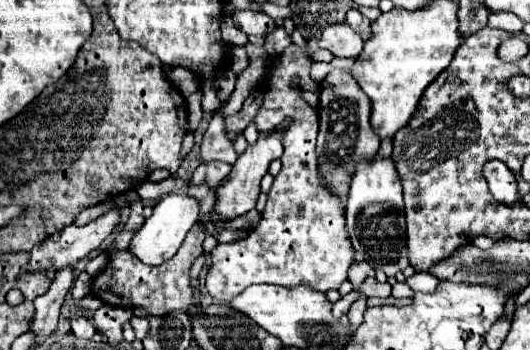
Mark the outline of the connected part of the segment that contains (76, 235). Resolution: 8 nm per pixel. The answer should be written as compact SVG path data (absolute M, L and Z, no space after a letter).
M110 210L108 214L104 214L104 216L100 216L100 218L92 220L92 222L88 222L86 226L74 226L74 224L66 226L66 228L62 230L62 236L60 236L58 242L46 238L46 240L42 240L40 244L36 244L36 246L30 250L30 260L28 260L26 270L30 270L30 272L46 272L46 270L50 270L50 268L60 270L60 268L66 268L66 266L74 266L78 260L86 258L92 250L96 250L96 248L110 236L110 232L114 230L114 226L116 226L118 222L120 222L120 214L118 214L116 210Z

